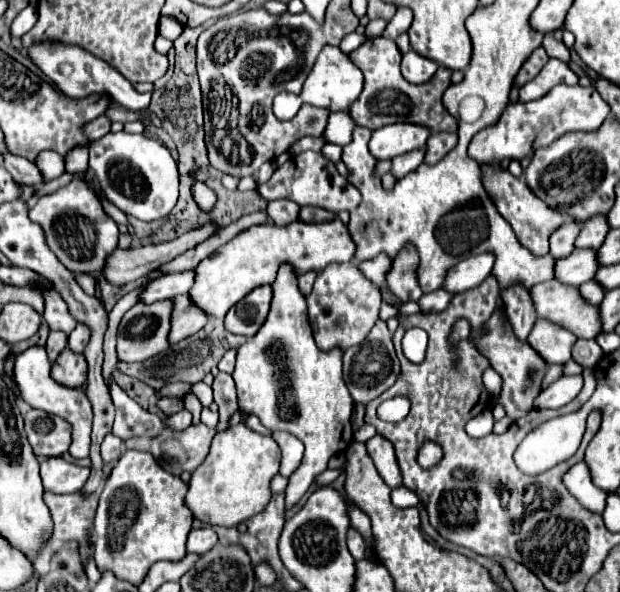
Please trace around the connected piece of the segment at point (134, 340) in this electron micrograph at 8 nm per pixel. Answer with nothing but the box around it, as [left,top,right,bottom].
[116,301,170,363]

